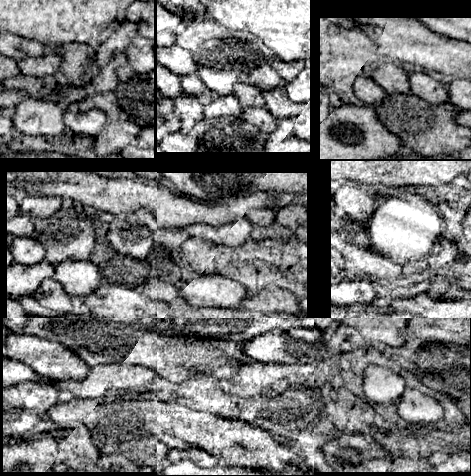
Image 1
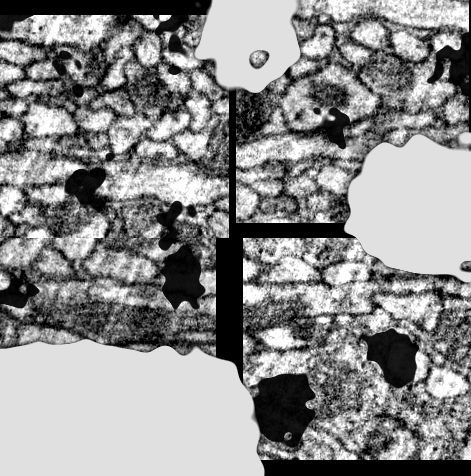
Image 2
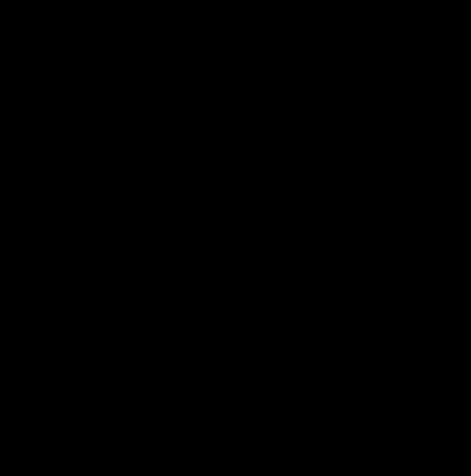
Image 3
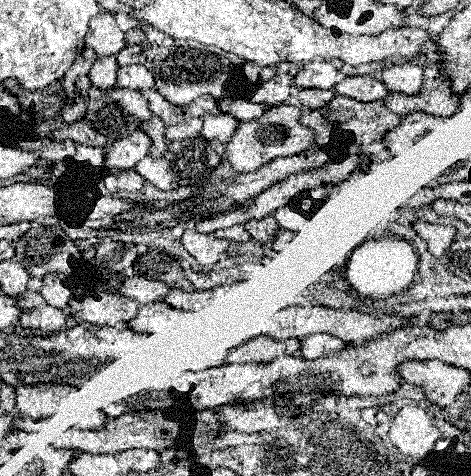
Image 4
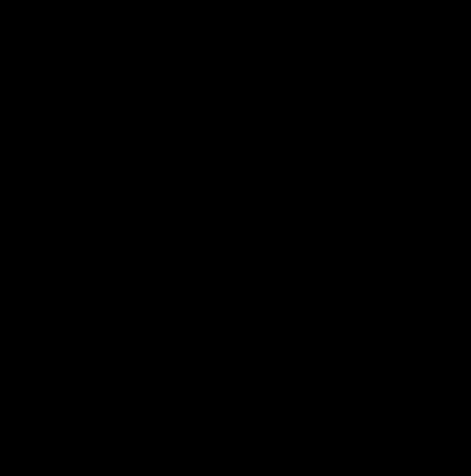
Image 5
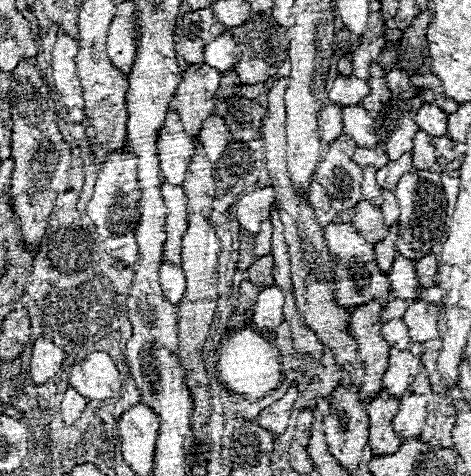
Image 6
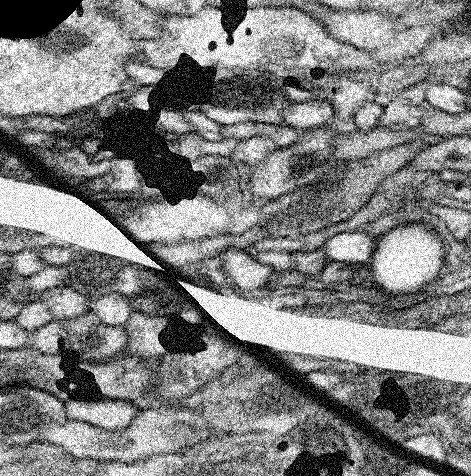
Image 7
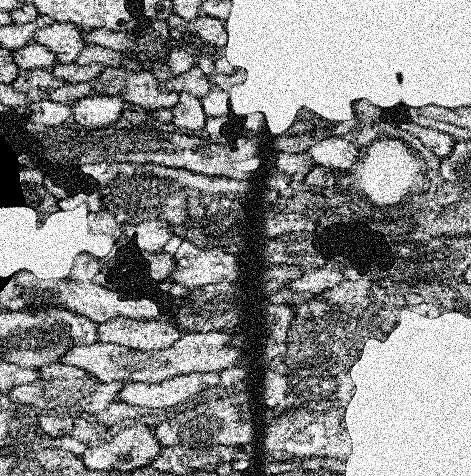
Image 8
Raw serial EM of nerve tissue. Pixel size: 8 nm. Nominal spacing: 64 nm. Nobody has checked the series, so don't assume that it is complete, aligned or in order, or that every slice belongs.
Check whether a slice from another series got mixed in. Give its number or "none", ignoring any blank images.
none

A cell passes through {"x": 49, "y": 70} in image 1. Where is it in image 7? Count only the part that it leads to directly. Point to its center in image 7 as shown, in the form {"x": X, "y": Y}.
{"x": 28, "y": 137}

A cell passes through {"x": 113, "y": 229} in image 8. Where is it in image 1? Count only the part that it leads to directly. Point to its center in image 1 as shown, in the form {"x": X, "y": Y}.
{"x": 26, "y": 251}

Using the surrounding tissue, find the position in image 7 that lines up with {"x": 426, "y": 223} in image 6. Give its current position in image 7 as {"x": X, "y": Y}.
{"x": 257, "y": 94}

